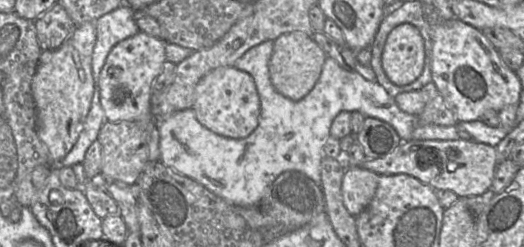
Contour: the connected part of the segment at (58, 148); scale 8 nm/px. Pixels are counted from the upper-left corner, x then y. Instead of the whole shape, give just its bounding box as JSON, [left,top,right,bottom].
[32,21,96,166]

